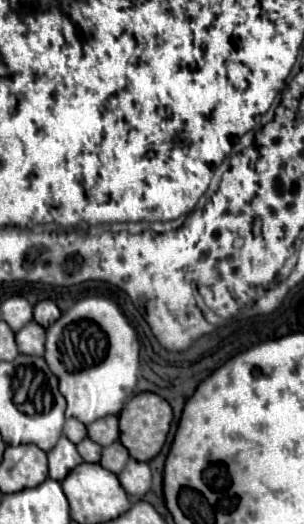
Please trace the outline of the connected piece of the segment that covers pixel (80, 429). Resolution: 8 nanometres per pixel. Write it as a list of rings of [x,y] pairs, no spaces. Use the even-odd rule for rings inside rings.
[[[67,419],[63,433],[65,433],[65,437],[69,437],[69,441],[73,441],[77,445],[87,437],[87,427],[77,419]]]

